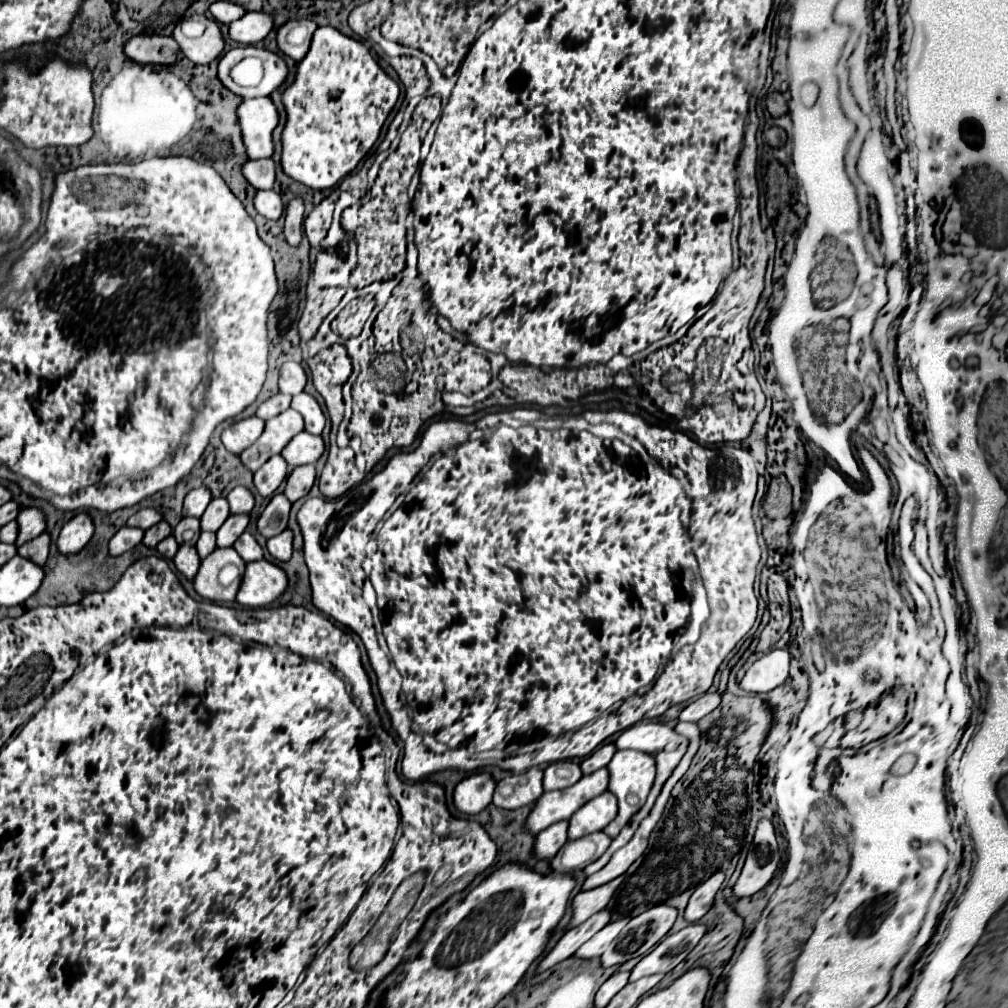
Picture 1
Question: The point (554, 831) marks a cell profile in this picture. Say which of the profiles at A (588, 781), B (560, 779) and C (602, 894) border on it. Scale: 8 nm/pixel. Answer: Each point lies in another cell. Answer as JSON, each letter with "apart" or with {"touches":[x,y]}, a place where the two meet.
{"A":{"touches":[551,824]},"B":"apart","C":"apart"}

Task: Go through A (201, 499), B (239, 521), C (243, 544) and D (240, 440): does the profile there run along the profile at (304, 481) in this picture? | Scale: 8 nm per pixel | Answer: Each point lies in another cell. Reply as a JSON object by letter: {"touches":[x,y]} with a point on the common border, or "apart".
{"A":"apart","B":"apart","C":"apart","D":"apart"}

